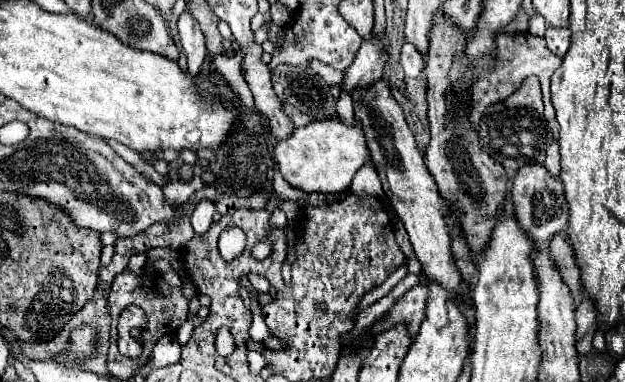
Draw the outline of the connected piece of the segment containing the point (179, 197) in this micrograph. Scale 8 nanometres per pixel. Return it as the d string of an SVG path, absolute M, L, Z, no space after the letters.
M194 165L194 177L191 183L183 183L183 181L169 181L167 185L163 185L163 195L165 195L165 201L171 205L171 207L179 207L181 203L185 203L195 189L201 189L203 187L203 179L200 175L204 171L204 167L201 165Z

